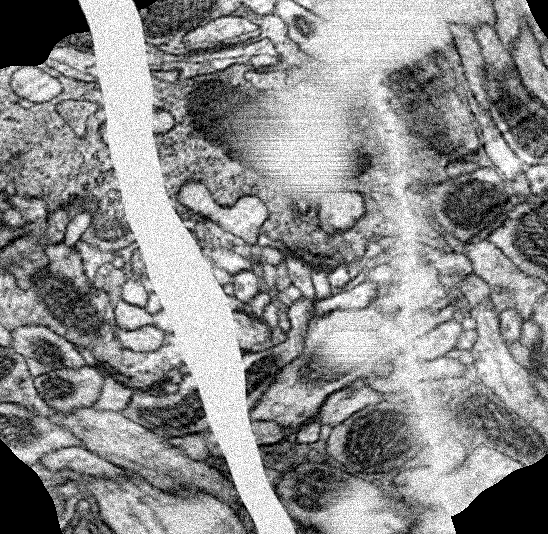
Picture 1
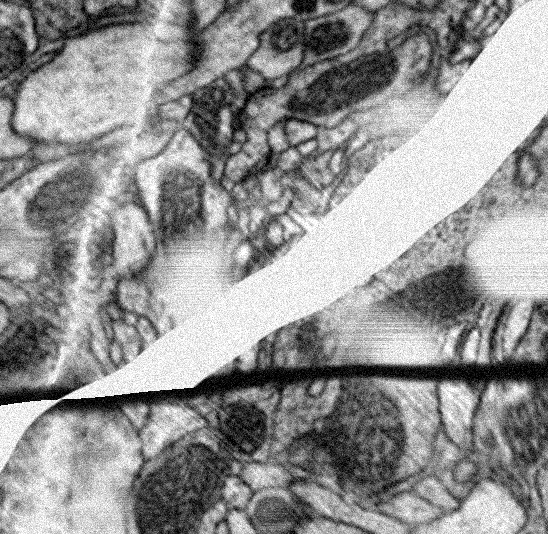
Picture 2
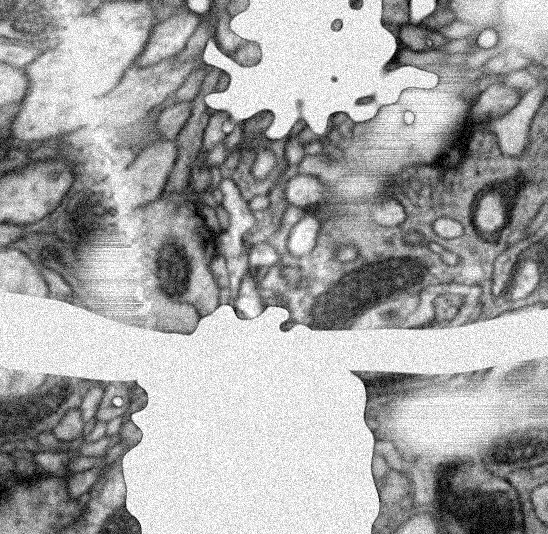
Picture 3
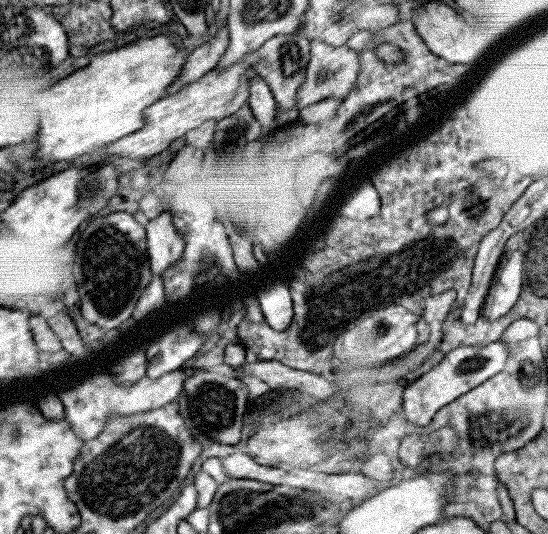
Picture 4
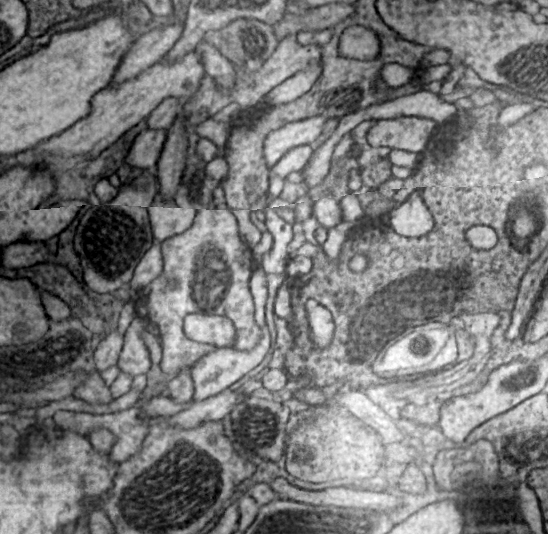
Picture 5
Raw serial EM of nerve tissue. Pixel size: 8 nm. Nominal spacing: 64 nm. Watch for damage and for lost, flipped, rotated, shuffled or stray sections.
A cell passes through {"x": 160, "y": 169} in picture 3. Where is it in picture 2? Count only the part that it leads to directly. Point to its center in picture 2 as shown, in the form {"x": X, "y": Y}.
{"x": 134, "y": 245}

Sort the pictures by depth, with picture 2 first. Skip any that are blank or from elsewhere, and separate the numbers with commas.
2, 1, 4, 5, 3

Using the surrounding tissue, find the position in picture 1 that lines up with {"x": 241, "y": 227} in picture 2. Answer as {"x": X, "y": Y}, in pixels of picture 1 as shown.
{"x": 307, "y": 296}

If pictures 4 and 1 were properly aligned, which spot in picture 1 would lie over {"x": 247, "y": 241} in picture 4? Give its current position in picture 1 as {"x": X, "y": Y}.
{"x": 280, "y": 350}

